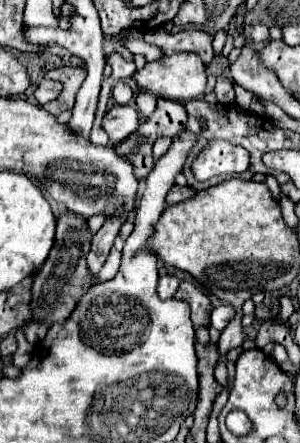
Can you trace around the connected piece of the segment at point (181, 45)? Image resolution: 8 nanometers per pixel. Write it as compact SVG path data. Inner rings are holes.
M153 29L143 35L143 39L151 45L157 45L163 49L165 55L177 53L177 51L193 51L197 53L205 63L213 61L213 35L197 29L183 29L177 33L169 33L165 29Z

